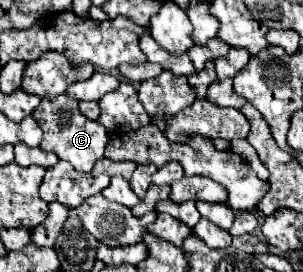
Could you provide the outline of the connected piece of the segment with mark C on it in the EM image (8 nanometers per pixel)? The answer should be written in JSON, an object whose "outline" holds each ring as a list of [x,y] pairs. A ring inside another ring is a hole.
{"outline":[[[58,94],[58,96],[44,96],[40,106],[34,110],[34,118],[40,124],[44,138],[40,148],[54,152],[60,160],[70,162],[76,170],[80,172],[92,172],[92,166],[104,158],[104,148],[108,144],[108,132],[106,128],[102,128],[102,124],[94,122],[94,120],[86,120],[86,116],[82,116],[82,112],[78,112],[78,98],[74,96],[66,96],[66,94]],[[58,110],[74,110],[68,114],[68,122],[66,122],[66,114],[58,112]]]}

